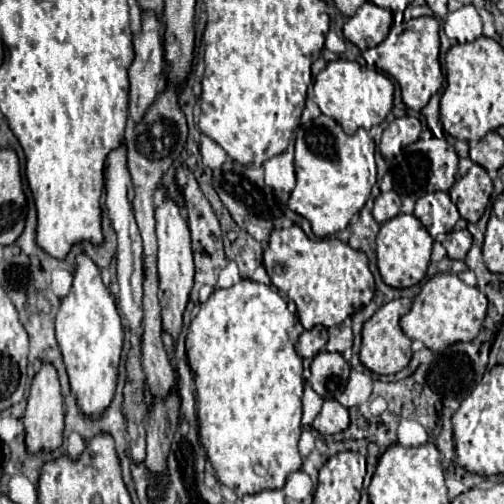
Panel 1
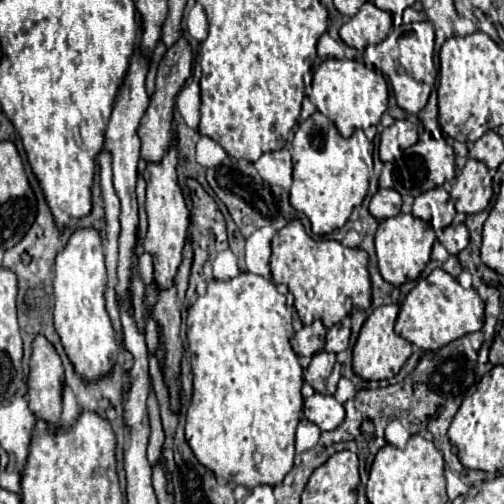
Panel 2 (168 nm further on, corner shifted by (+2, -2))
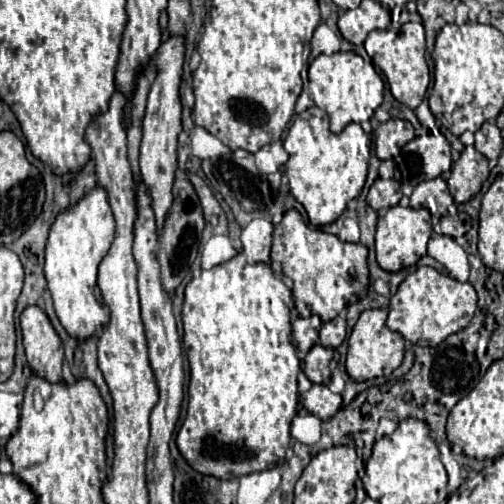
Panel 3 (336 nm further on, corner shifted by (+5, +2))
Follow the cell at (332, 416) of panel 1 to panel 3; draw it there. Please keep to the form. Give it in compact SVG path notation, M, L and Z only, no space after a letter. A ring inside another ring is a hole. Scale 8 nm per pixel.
M312 385L310 391L300 393L300 403L318 419L332 419L342 407L342 397L332 393L326 385Z

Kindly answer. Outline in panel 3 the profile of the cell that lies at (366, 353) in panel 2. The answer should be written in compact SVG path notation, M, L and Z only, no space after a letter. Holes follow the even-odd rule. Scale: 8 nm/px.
M368 309L362 311L360 319L356 321L352 335L348 339L348 357L346 357L346 371L354 381L368 381L382 375L388 377L402 363L406 351L404 337L386 327L386 317L388 317L386 309Z

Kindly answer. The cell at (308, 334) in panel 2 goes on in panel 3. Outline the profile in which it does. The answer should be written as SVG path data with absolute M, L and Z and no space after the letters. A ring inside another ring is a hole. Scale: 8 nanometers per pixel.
M312 315L308 319L302 319L302 317L296 319L292 323L292 341L294 341L294 345L304 353L310 351L310 347L318 343L320 327L322 327L322 321L316 315Z

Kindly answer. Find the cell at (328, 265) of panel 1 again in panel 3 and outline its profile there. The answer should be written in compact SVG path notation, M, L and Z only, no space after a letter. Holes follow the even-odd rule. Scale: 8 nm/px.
M296 209L288 211L274 227L270 257L272 261L280 263L284 275L294 281L294 305L302 317L318 315L326 323L332 321L350 303L364 299L370 287L366 255L368 249L360 243L344 243L336 235L310 229Z

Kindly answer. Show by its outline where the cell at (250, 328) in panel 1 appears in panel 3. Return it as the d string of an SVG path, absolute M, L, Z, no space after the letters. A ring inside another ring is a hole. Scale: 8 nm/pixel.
M242 253L224 265L202 271L186 285L182 321L184 347L190 361L190 399L176 445L190 467L204 475L238 479L254 471L266 471L276 467L290 447L290 423L298 409L296 377L300 373L300 359L292 345L290 307L284 295L288 295L288 289L274 277L270 265L248 265Z

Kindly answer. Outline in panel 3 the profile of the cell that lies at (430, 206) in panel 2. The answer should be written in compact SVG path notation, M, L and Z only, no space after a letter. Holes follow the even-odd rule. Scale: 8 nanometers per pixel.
M430 179L414 187L410 195L410 207L412 209L428 209L432 213L432 219L438 221L448 213L448 207L454 203L452 195L448 193L444 179Z

